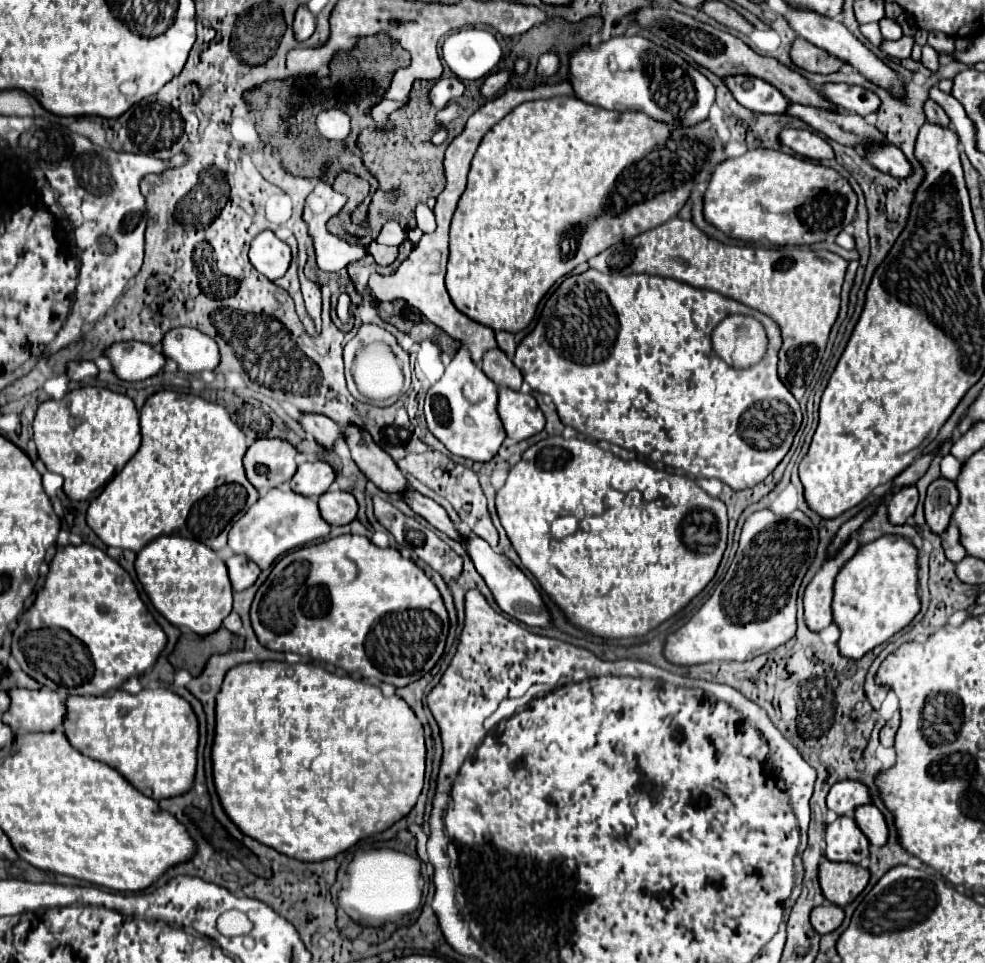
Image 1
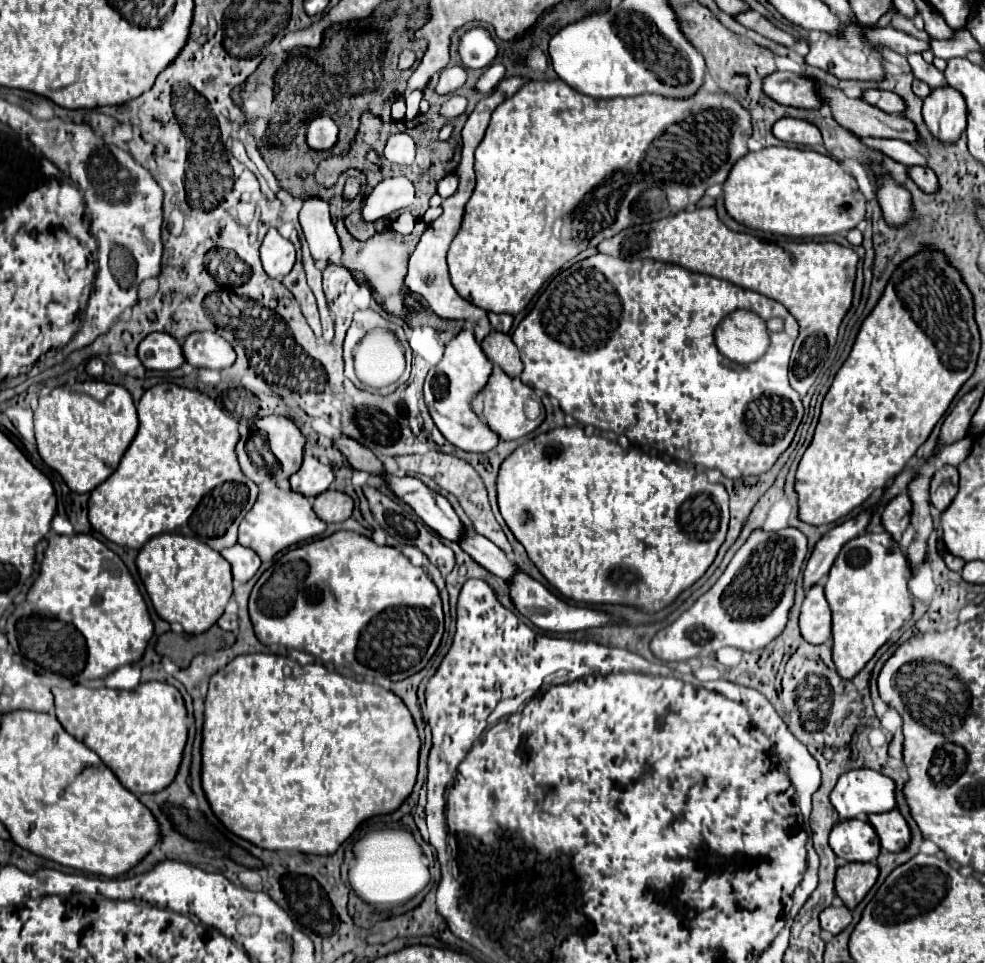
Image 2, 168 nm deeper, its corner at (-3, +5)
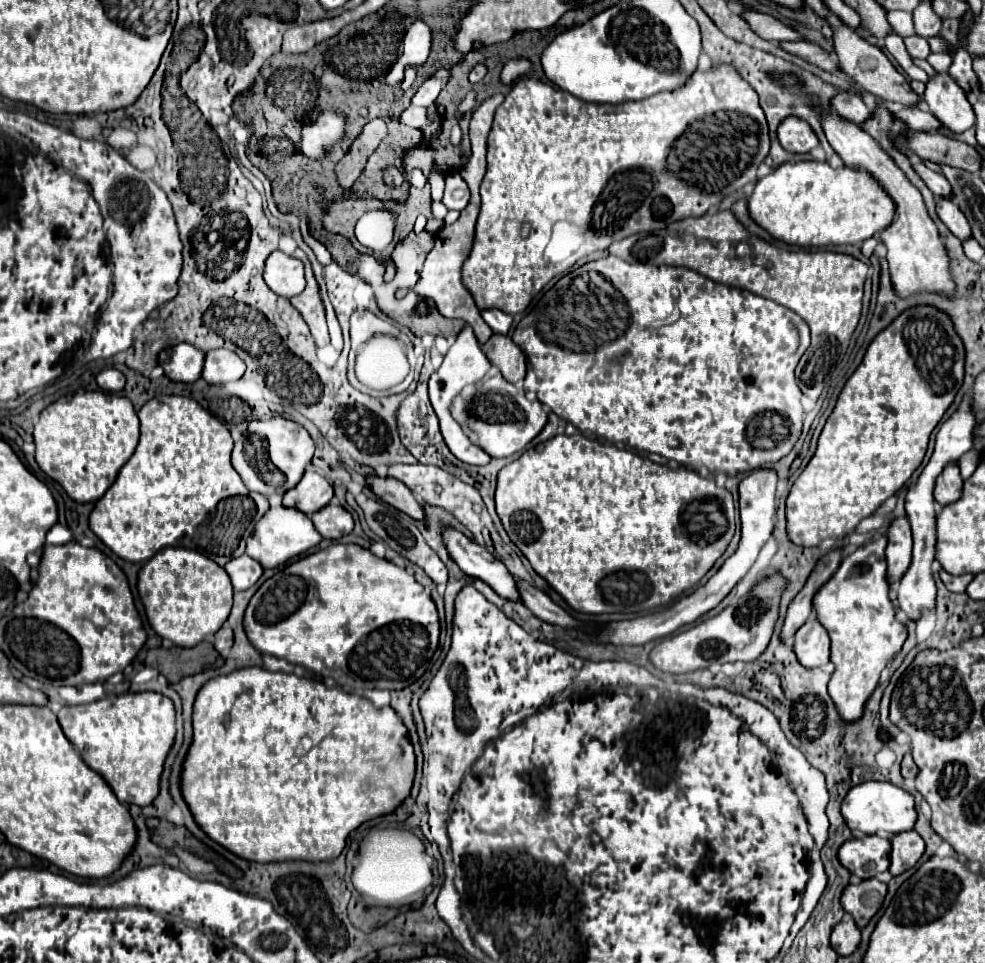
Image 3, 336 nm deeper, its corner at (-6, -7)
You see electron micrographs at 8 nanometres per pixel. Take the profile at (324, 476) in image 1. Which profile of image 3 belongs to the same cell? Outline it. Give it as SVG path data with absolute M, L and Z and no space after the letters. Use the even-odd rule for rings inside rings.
M307 470L301 482L285 494L283 504L289 508L297 508L305 514L313 514L323 506L327 506L331 498L333 498L333 486L317 472Z

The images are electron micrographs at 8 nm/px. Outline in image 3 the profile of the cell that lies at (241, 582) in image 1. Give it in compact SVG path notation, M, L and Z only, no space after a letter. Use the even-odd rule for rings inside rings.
M243 554L231 562L225 564L225 570L231 578L231 584L235 590L247 590L251 588L263 574L263 568L257 560L253 560L251 556Z

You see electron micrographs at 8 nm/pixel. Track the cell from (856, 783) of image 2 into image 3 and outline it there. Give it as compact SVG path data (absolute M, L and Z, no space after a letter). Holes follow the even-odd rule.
M861 782L853 786L843 798L841 814L849 830L861 834L899 834L911 830L917 818L913 796L891 782Z

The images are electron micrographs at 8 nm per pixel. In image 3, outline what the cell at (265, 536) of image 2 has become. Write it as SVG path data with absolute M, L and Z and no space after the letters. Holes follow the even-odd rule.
M277 506L269 508L267 514L255 524L253 536L247 538L247 554L255 558L263 568L275 568L311 548L315 548L321 542L321 536L317 534L311 518L295 508Z

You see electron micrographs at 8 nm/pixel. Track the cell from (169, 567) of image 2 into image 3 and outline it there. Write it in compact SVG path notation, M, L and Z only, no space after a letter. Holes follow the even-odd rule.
M163 548L163 550L159 550L149 562L143 564L143 568L139 572L139 586L137 588L139 588L139 596L141 596L141 602L145 606L147 620L151 624L151 628L161 638L167 638L183 648L193 648L205 636L215 634L223 626L223 622L227 620L227 616L231 612L231 604L233 604L233 586L227 578L227 572L219 564L215 564L211 558L207 558L199 552L193 552L189 548Z

